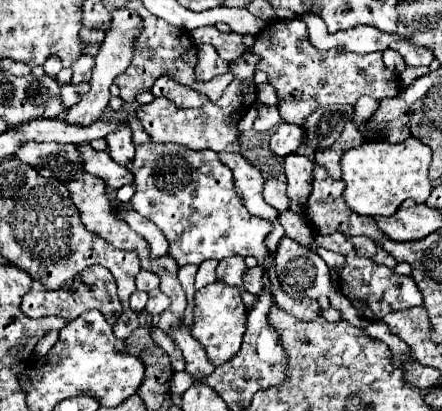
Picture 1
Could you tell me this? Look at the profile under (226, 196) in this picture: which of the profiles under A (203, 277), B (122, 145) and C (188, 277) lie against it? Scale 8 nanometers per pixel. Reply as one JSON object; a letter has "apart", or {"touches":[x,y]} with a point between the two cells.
{"A":{"touches":[208,259]},"B":{"touches":[132,141]},"C":{"touches":[188,264]}}

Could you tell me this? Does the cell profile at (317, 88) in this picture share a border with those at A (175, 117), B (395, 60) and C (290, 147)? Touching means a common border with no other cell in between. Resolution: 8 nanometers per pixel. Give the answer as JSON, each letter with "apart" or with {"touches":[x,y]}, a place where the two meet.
{"A":{"touches":[257,55]},"B":{"touches":[387,66]},"C":{"touches":[291,123]}}

